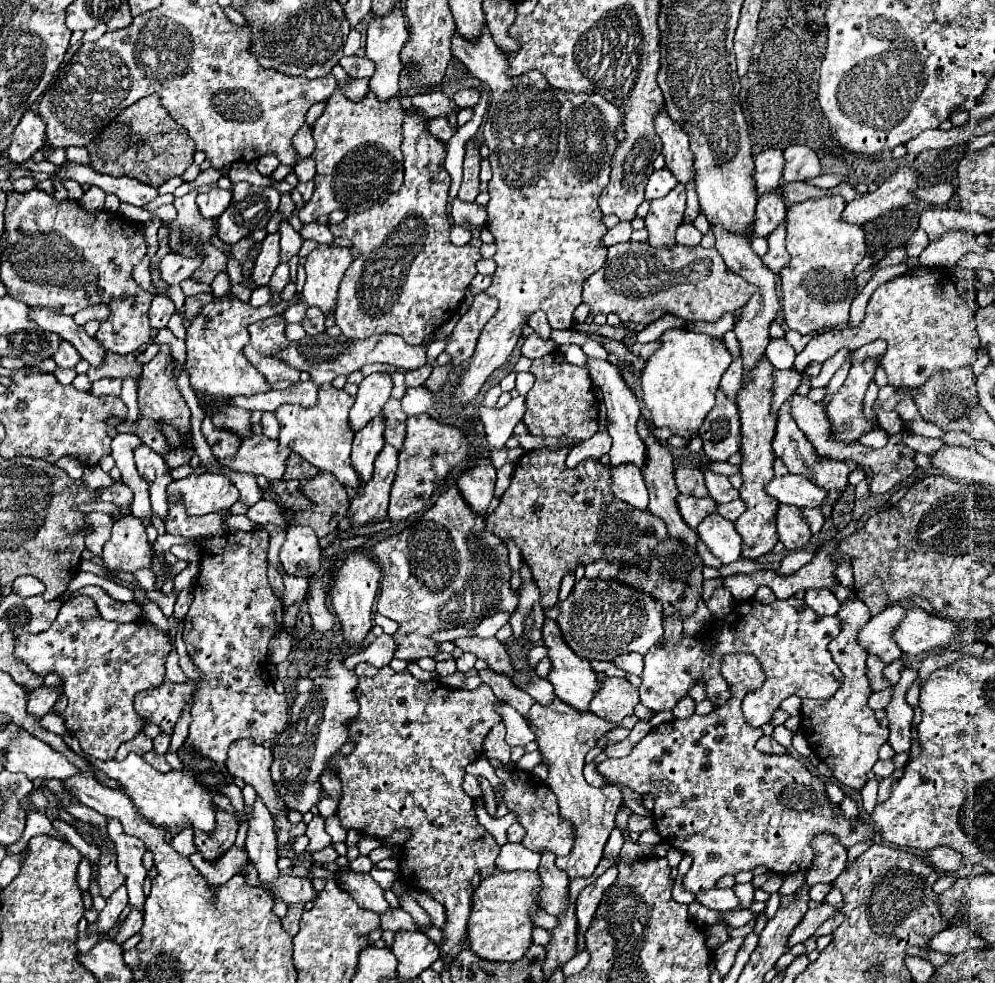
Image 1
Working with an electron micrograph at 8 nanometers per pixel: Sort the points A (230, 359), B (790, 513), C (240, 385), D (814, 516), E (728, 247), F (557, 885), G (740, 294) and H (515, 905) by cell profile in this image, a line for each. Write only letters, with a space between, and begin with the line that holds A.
A C
B
D
E
F
G
H

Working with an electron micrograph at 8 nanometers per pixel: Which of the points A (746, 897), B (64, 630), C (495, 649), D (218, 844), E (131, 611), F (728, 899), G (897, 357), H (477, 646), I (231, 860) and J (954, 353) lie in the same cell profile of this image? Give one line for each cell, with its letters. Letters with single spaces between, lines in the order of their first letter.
A
B
C H
D
E
F
G J
I

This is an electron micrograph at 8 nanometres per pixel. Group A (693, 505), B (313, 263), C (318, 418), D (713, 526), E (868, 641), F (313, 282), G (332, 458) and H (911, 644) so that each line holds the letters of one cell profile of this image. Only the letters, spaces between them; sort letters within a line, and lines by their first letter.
A
B F
C G
D
E
H

